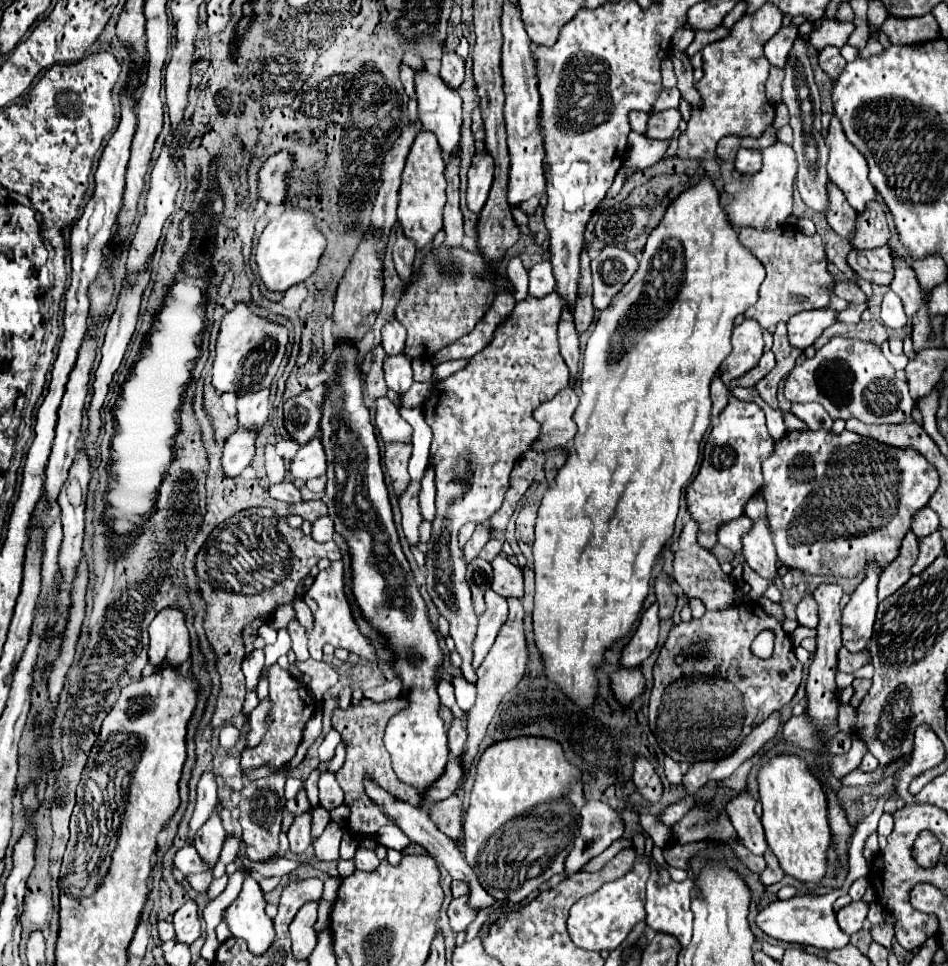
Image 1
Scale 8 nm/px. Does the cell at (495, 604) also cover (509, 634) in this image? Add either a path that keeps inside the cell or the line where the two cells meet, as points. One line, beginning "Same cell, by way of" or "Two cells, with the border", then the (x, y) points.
Two cells, with the border (476, 670), (478, 670), (482, 661), (490, 652), (502, 625), (506, 622), (509, 613), (506, 598)

